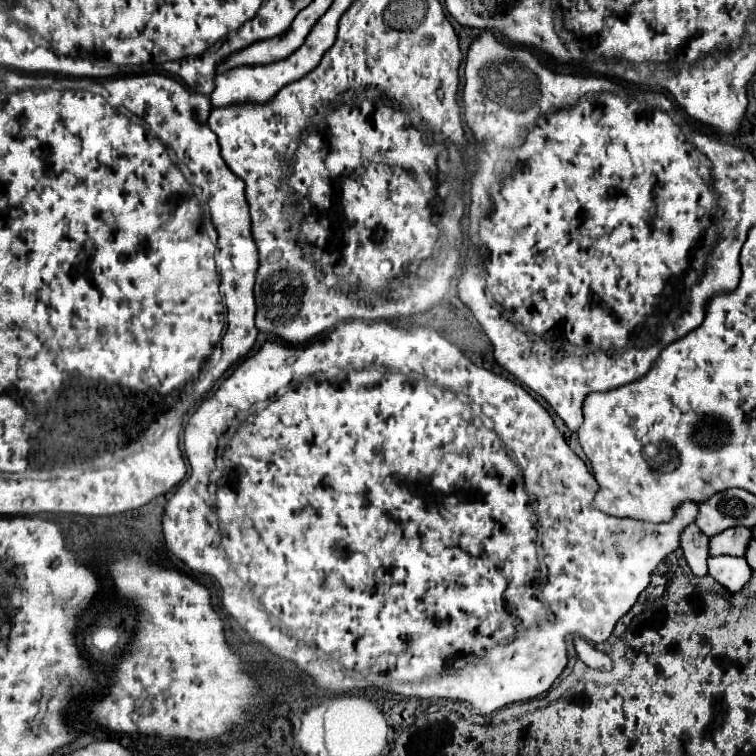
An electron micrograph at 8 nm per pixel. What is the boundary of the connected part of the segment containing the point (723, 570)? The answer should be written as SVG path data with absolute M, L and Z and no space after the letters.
M719 555L719 557L709 557L709 575L713 575L719 583L727 587L729 593L739 593L751 579L753 571L745 563L743 557L731 557L731 555Z

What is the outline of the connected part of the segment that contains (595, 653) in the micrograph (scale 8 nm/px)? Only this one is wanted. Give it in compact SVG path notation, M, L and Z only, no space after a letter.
M575 637L575 639L573 639L573 645L575 645L575 651L577 651L577 657L579 657L585 665L589 665L589 667L593 667L593 669L597 669L597 671L609 671L609 669L613 667L609 655L603 653L603 651L599 651L599 649L595 649L595 647L593 647L591 643L587 643L585 639Z

